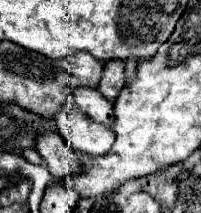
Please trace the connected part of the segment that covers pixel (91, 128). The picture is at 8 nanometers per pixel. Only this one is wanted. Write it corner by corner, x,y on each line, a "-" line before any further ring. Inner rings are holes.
73,102
65,104
63,110
55,114
55,122
61,136
85,156
103,156
111,146
107,144
107,126
89,120

